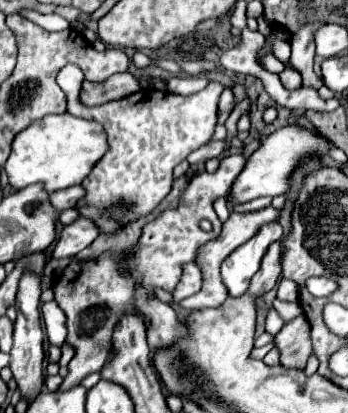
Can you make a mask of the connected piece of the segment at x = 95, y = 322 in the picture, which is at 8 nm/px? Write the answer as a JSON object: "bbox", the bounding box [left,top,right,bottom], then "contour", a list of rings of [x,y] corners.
{"bbox":[54,257,138,391],"contour":[[[98,257],[98,261],[94,259],[86,259],[86,261],[74,261],[56,281],[54,285],[54,295],[56,295],[56,301],[60,305],[60,309],[64,311],[66,315],[66,329],[68,329],[68,343],[76,349],[76,355],[74,359],[70,361],[68,365],[68,375],[64,377],[64,383],[60,387],[60,391],[66,391],[74,385],[80,385],[80,381],[94,373],[94,371],[100,371],[106,363],[106,353],[108,349],[112,347],[112,331],[114,331],[114,325],[118,323],[118,319],[122,317],[122,313],[138,313],[130,301],[134,301],[134,281],[130,281],[130,277],[122,277],[122,273],[118,271],[116,267],[116,261],[114,257]]]}

